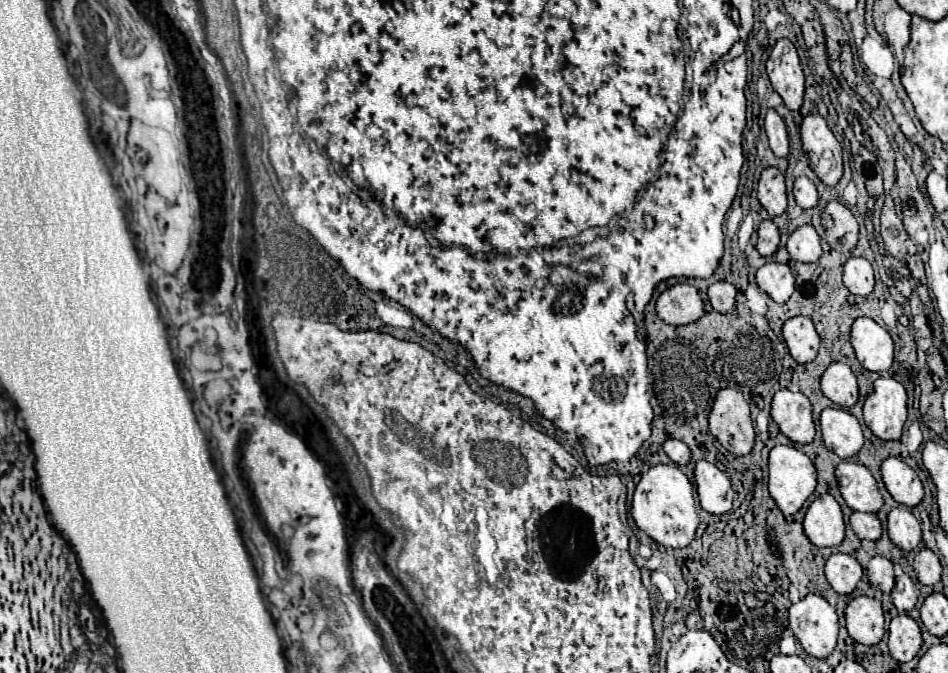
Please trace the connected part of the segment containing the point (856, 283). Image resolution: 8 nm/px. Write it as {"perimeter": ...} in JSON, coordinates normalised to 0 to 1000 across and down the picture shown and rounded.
{"perimeter":[[[897,383],[890,392],[890,425],[905,440],[916,440],[922,431],[922,404],[920,392],[914,383]]]}

